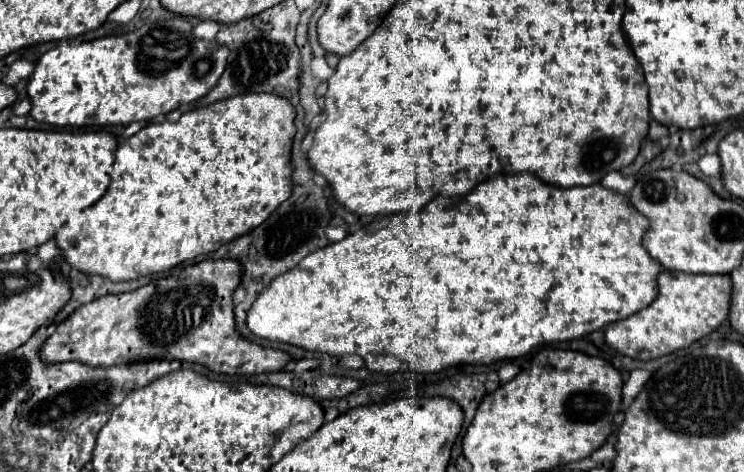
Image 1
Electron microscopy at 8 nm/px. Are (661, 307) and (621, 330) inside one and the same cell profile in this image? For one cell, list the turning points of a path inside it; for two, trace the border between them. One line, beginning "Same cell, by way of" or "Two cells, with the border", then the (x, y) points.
Same cell, by way of (665, 315), (648, 321), (621, 326)

